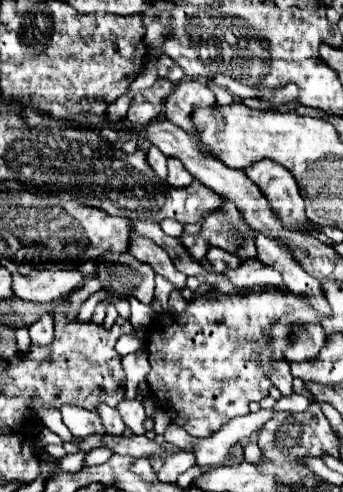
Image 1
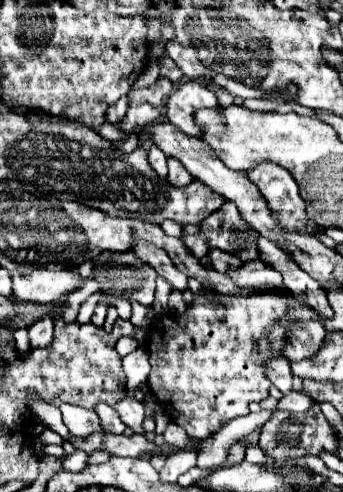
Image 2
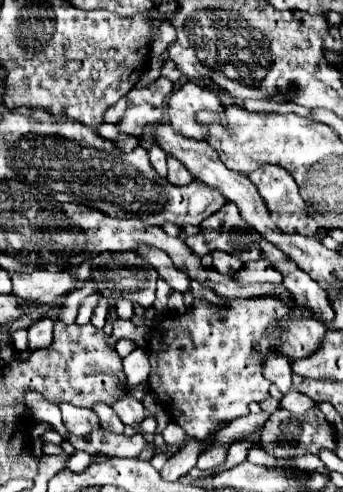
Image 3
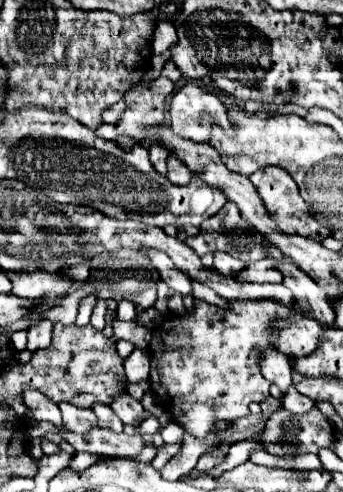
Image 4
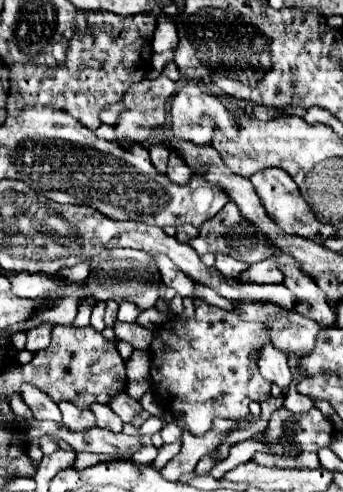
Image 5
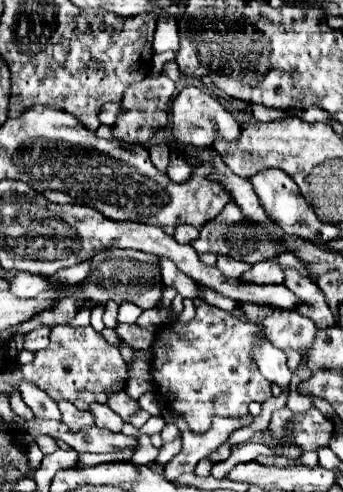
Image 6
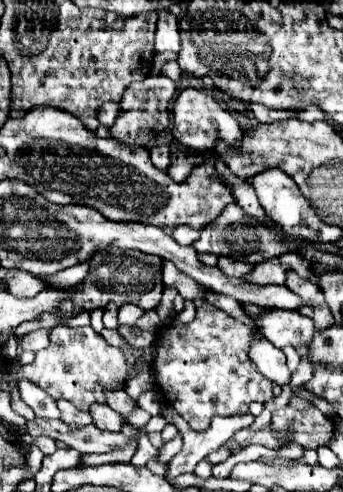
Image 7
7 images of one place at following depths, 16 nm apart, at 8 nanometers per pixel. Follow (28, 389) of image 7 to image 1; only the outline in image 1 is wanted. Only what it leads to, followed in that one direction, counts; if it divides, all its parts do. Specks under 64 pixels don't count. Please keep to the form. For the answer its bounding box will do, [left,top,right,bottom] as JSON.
[36,406,72,442]

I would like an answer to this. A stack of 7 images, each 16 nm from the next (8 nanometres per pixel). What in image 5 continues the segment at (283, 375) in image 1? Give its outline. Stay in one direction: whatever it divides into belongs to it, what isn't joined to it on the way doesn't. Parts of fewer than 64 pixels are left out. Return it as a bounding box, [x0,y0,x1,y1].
[254,344,292,390]

